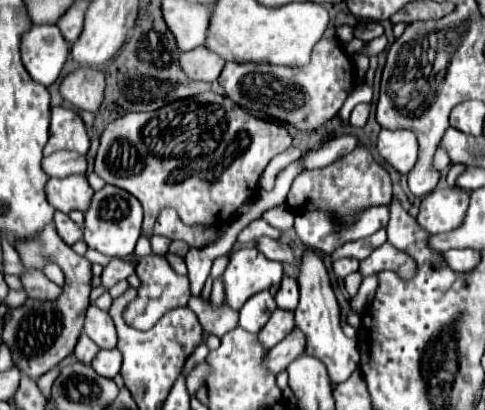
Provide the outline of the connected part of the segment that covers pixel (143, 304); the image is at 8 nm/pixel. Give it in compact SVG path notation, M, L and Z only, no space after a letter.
M147 255L141 257L135 269L137 277L139 277L139 289L137 289L137 297L125 307L123 317L127 319L127 323L135 329L151 329L155 325L155 321L159 321L167 311L173 311L177 307L185 307L191 293L189 293L189 279L187 275L179 275L171 269L171 265L167 263L165 257L161 255Z

